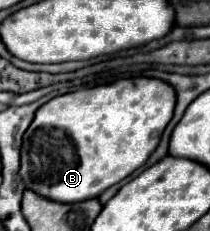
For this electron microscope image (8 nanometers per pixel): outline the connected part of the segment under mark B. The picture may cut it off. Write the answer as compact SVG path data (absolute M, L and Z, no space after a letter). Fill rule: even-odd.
M147 77L121 79L109 85L79 89L53 97L37 109L33 123L23 135L19 177L25 189L31 189L55 203L79 203L99 197L105 189L131 175L149 159L161 139L163 129L173 117L173 107L175 91L171 91L171 85Z

